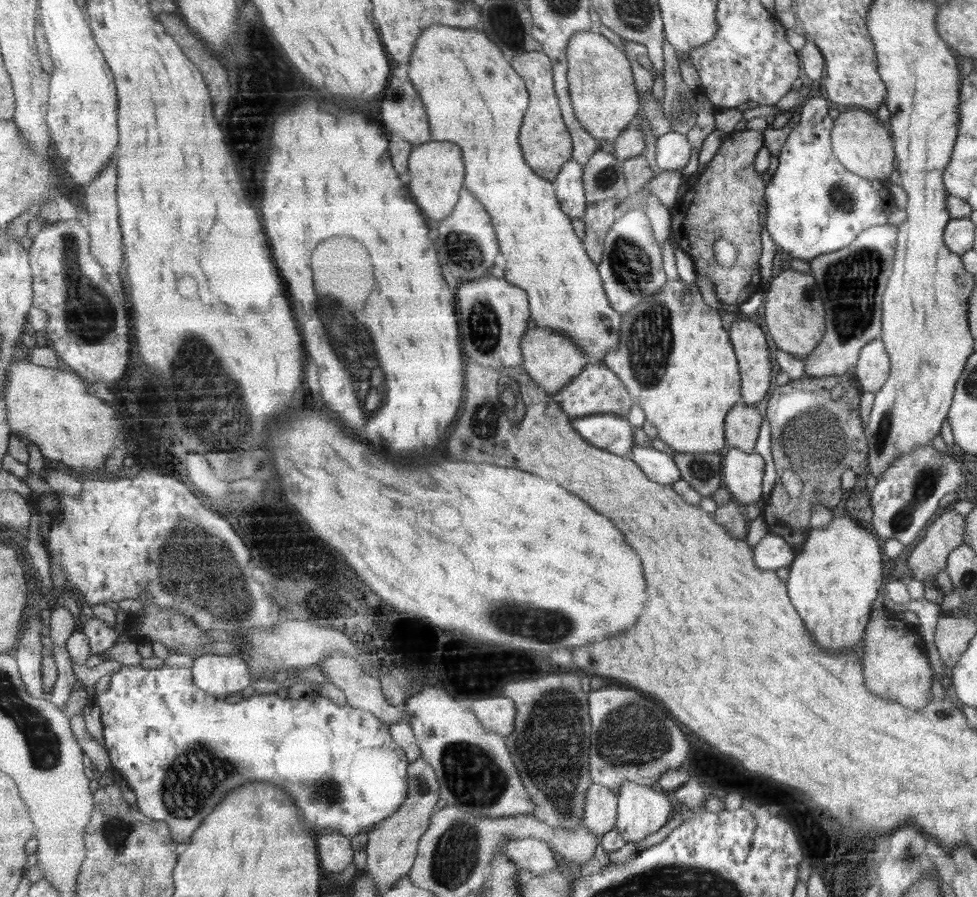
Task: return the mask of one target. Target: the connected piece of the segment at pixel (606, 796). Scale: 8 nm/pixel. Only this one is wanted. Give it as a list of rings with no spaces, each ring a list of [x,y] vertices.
[[[593,783],[588,790],[583,826],[595,836],[607,835],[618,821],[618,795],[608,786]]]

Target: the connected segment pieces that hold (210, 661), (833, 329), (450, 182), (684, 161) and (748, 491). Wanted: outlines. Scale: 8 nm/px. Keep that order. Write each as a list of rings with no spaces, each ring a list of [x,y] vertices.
[[[209,653],[195,658],[191,669],[196,685],[217,699],[241,692],[252,682],[251,666],[241,655]]]
[[[895,225],[871,226],[847,246],[808,261],[824,308],[825,332],[819,344],[803,358],[805,376],[853,376],[861,347],[880,338],[882,292],[891,274],[895,242]]]
[[[429,141],[414,145],[409,168],[411,180],[407,185],[415,202],[425,210],[425,214],[431,216],[433,220],[443,220],[451,216],[460,201],[460,193],[464,190],[466,179],[466,164],[461,147],[449,141]]]
[[[671,131],[656,139],[656,162],[659,170],[685,170],[691,160],[692,143],[686,134]]]
[[[725,448],[723,475],[730,497],[741,504],[757,503],[761,499],[763,459],[757,453],[745,453],[736,448]]]

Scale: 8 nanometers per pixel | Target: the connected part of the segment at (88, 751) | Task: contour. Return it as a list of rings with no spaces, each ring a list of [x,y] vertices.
[[[79,713],[70,718],[72,722],[73,732],[76,734],[77,740],[80,742],[81,748],[84,753],[90,757],[90,760],[97,770],[105,773],[111,766],[111,757],[107,746],[99,744],[85,728],[85,718],[83,718],[83,713]]]

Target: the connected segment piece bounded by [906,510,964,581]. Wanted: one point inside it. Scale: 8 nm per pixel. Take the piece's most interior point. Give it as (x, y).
(928, 557)

